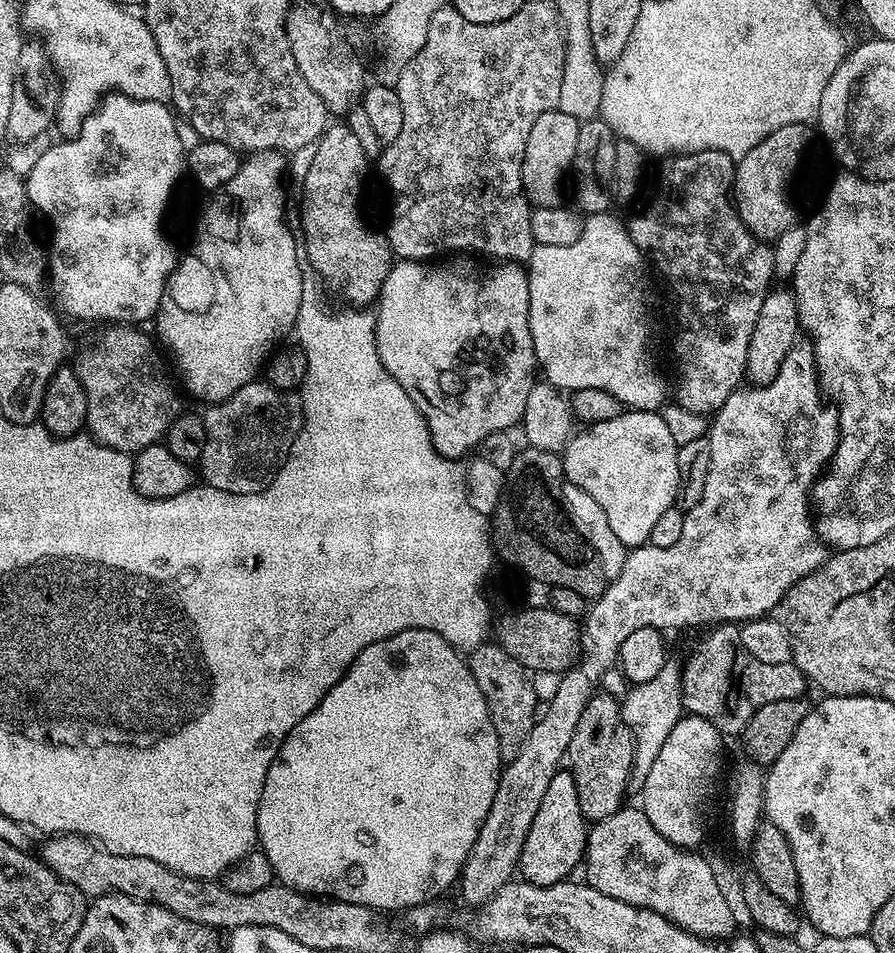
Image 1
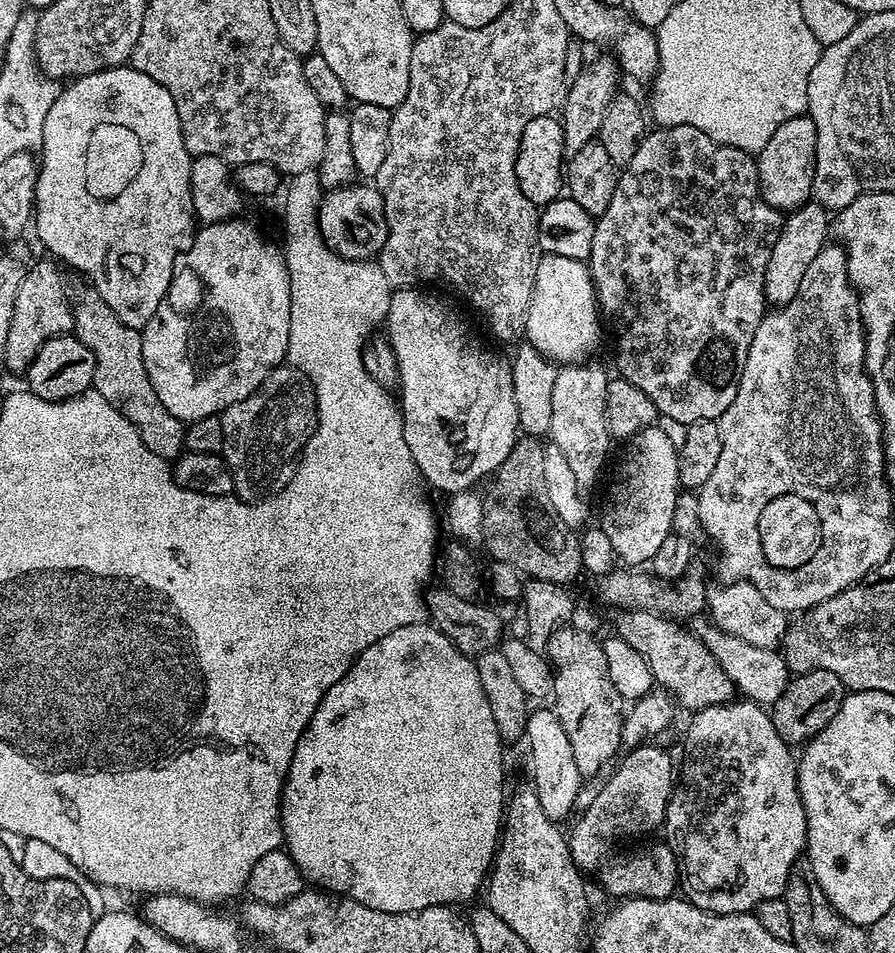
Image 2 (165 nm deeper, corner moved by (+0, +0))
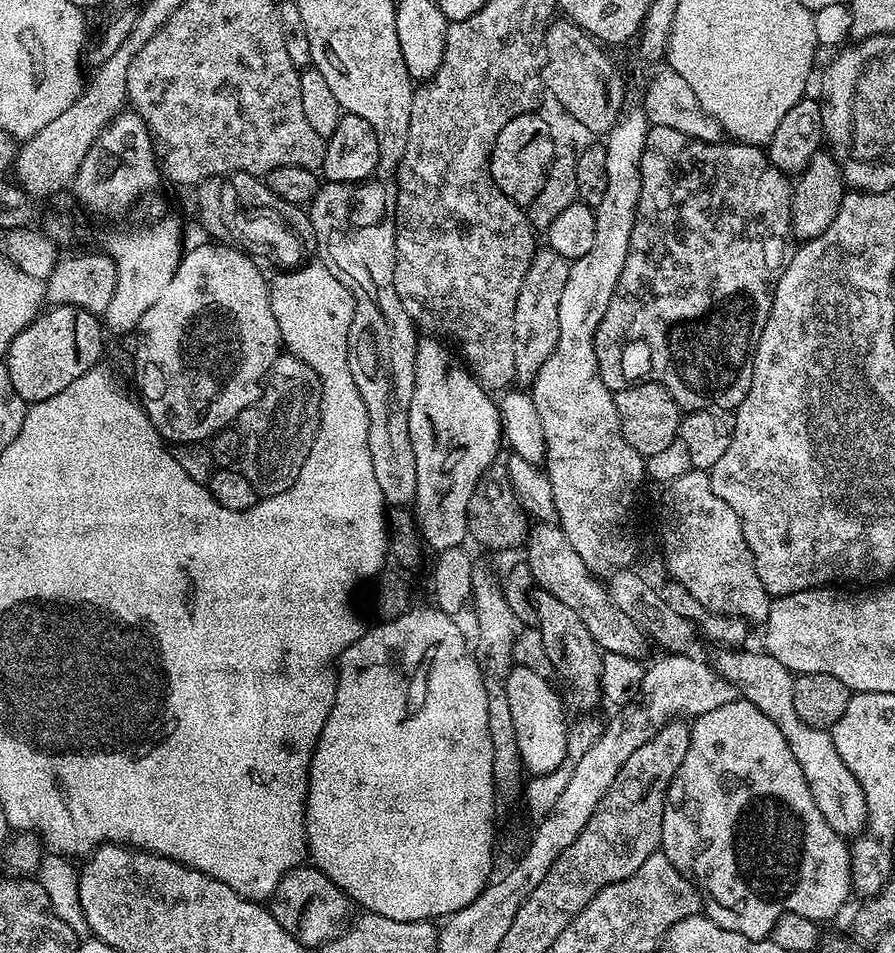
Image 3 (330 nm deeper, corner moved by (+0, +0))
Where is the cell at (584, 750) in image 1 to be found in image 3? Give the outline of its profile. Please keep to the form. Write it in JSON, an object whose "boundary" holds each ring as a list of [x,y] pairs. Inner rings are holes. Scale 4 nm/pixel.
{"boundary":[[[543,590],[533,591],[532,605],[536,611],[535,623],[542,634],[542,642],[546,645],[546,654],[554,666],[558,680],[568,687],[566,700],[580,711],[580,714],[588,714],[592,707],[601,703],[600,695],[600,658],[602,650],[594,642],[590,630],[586,630],[586,622],[570,610],[554,594]]]}

